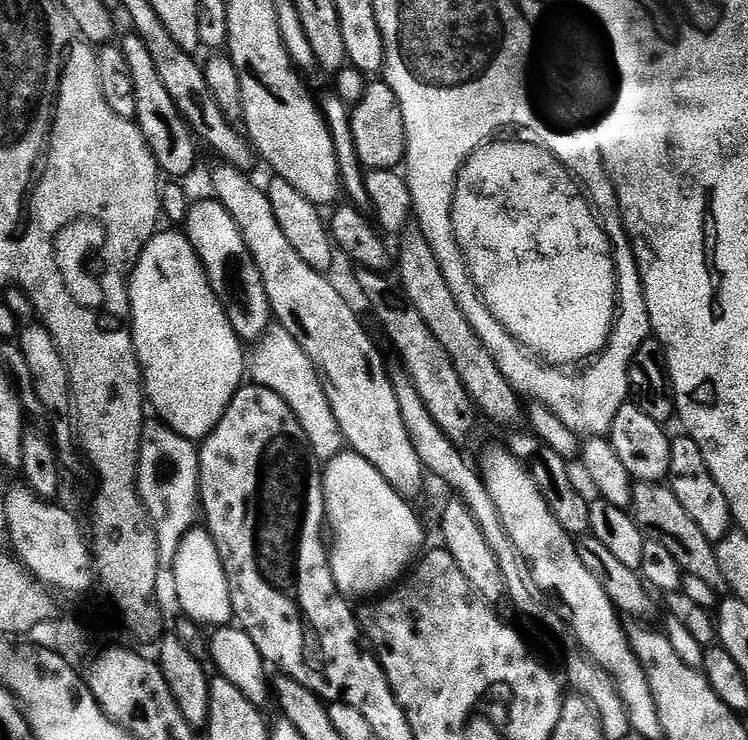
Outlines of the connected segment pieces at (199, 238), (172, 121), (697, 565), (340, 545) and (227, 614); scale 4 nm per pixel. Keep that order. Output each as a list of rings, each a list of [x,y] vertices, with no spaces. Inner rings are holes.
[[[215,198],[198,200],[189,207],[182,228],[204,263],[210,286],[224,305],[224,313],[230,318],[230,326],[236,335],[244,342],[258,340],[273,319],[272,308],[266,298],[266,286],[262,286],[262,274],[234,218],[230,218],[228,211]]]
[[[128,34],[122,41],[126,54],[126,62],[130,65],[130,75],[134,77],[134,98],[138,98],[135,125],[139,128],[150,154],[156,160],[156,166],[168,178],[183,178],[197,168],[197,137],[184,121],[184,115],[174,106],[174,98],[162,83],[158,69],[154,67],[154,58],[150,58],[150,50],[146,50],[146,42],[135,34]]]
[[[637,483],[632,490],[630,512],[636,523],[651,539],[662,542],[662,546],[666,546],[666,550],[670,550],[670,554],[674,554],[674,562],[678,562],[681,573],[688,575],[689,572],[694,579],[701,580],[708,588],[718,588],[718,590],[724,588],[722,570],[718,570],[715,547],[706,538],[706,534],[702,534],[702,530],[698,530],[694,518],[690,518],[690,514],[686,514],[686,510],[682,510],[682,502],[678,502],[671,487],[665,486],[663,483]]]
[[[351,450],[339,452],[333,460],[323,465],[322,475],[324,477],[324,514],[330,532],[332,528],[330,563],[336,589],[345,598],[379,597],[385,590],[391,589],[413,567],[414,561],[421,555],[425,547],[423,546],[424,528],[420,525],[419,518],[412,513],[413,505],[399,496],[388,485],[386,478],[382,478],[382,474],[378,474],[378,470],[374,470],[374,466],[356,452]]]
[[[193,526],[182,538],[178,554],[174,558],[174,582],[178,582],[178,602],[180,611],[196,624],[209,624],[212,630],[220,630],[223,624],[232,624],[232,603],[228,589],[228,576],[220,561],[216,541],[208,533],[207,527]]]

